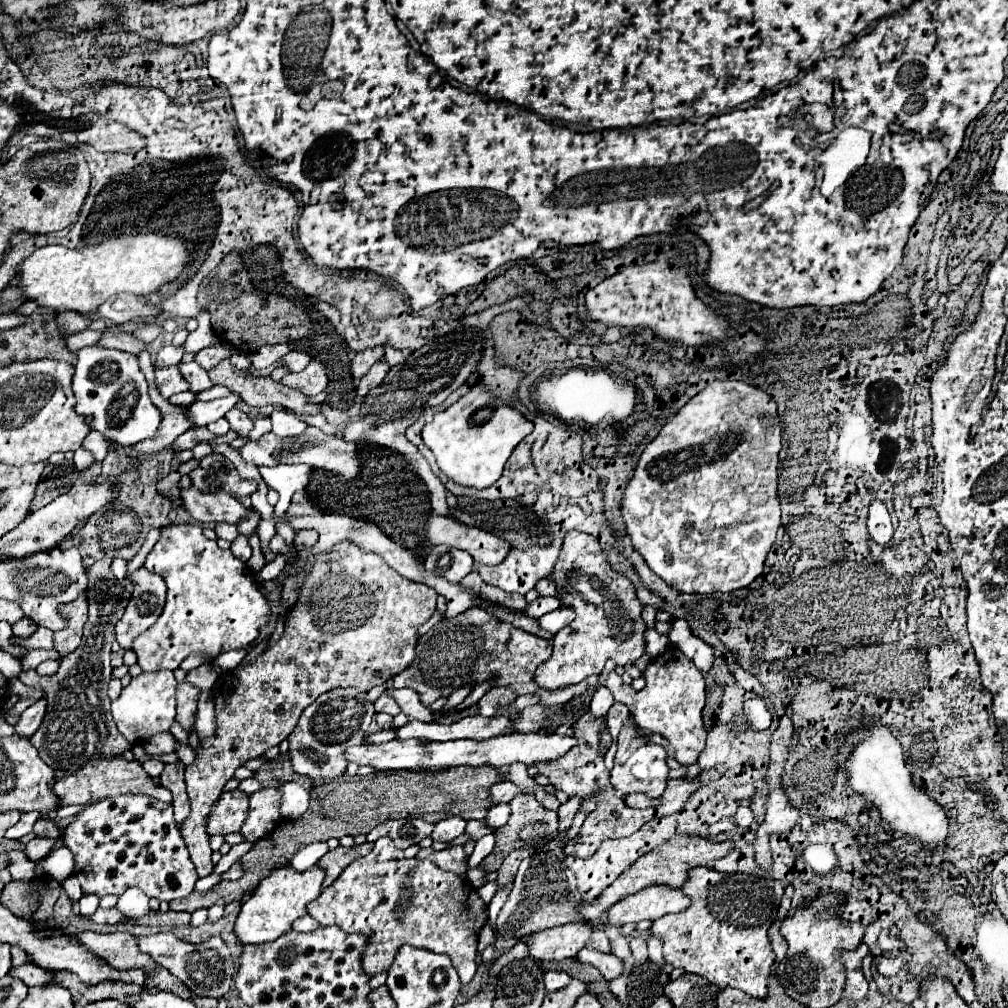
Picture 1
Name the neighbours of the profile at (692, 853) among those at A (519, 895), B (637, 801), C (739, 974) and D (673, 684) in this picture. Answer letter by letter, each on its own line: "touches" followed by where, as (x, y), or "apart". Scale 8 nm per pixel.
A: touches (576, 907)
B: apart
C: touches (687, 872)
D: apart

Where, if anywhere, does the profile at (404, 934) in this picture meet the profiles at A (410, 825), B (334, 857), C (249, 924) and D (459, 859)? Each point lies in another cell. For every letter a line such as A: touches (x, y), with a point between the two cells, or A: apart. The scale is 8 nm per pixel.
A: touches (392, 840)
B: touches (347, 864)
C: touches (313, 900)
D: touches (441, 869)

